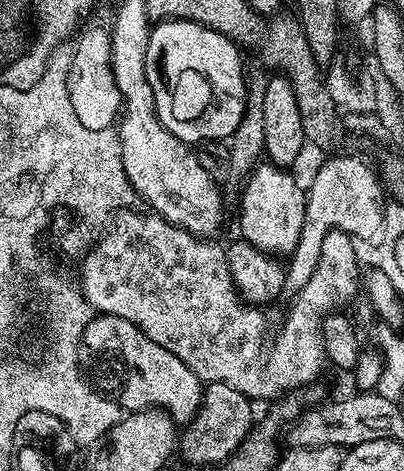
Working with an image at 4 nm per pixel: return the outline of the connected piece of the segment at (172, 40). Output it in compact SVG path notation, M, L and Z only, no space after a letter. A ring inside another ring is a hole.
M167 19L150 30L147 81L154 93L159 121L179 141L200 145L205 140L228 140L235 133L239 121L243 121L247 94L247 70L241 64L240 53L232 39L190 19Z

